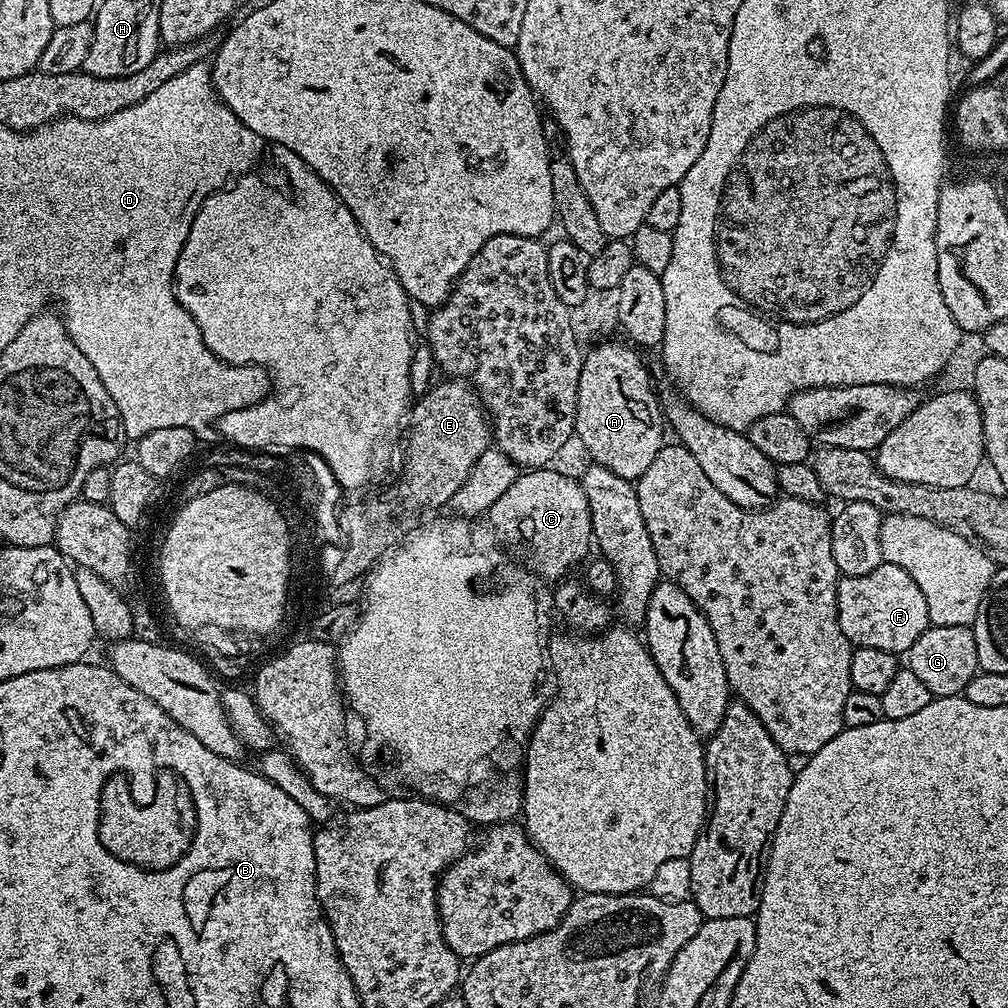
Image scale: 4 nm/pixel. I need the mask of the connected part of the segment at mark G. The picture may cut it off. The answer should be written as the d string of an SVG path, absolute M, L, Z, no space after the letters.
M933 624L910 646L906 654L906 667L914 670L926 690L935 698L938 696L959 696L966 690L970 678L980 671L978 642L969 626L938 626Z

